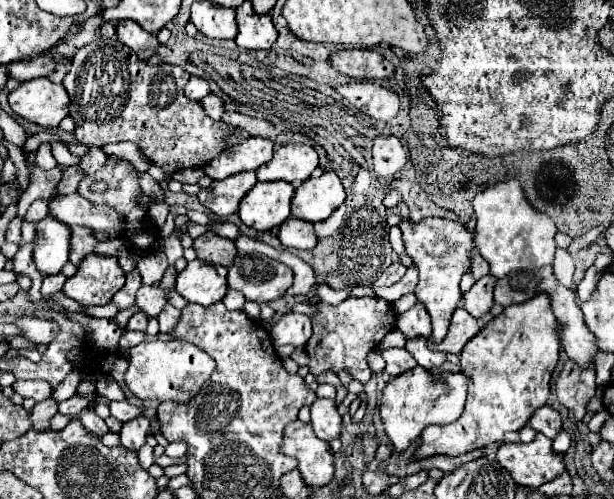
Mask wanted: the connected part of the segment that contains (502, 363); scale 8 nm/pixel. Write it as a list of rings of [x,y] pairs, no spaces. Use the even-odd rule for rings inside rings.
[[[542,293],[522,305],[510,305],[502,315],[494,317],[480,333],[466,345],[460,353],[460,369],[468,377],[468,401],[462,417],[450,425],[438,427],[430,425],[422,433],[422,445],[418,447],[418,457],[446,453],[446,455],[464,455],[474,449],[486,447],[490,443],[500,441],[500,431],[520,431],[532,417],[532,413],[546,405],[550,395],[550,377],[558,363],[558,323],[554,321],[554,313],[550,313],[548,297]]]

